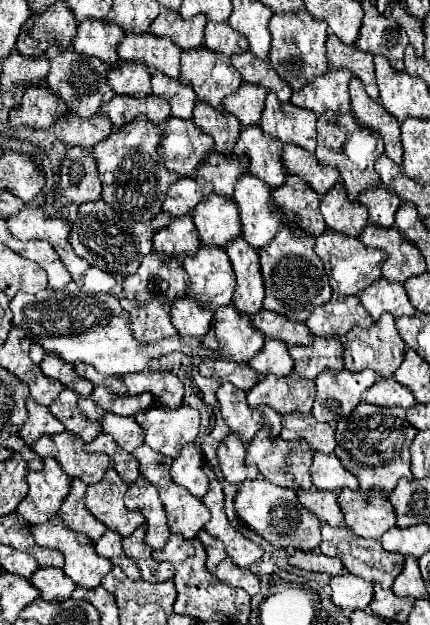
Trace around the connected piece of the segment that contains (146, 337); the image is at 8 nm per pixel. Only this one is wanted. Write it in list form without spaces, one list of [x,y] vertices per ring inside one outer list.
[[[120,301],[122,309],[130,315],[130,329],[138,343],[150,345],[158,343],[164,337],[174,337],[176,329],[170,323],[168,309],[160,309],[160,305],[148,305],[148,309],[136,309],[132,301]]]

